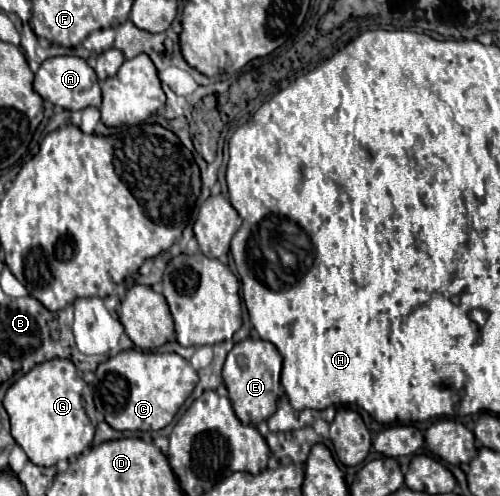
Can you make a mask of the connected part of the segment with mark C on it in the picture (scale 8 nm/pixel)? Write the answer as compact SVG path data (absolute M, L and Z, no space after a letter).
M123 350L101 362L95 370L95 408L115 430L161 430L173 422L177 410L197 386L199 376L179 354Z

